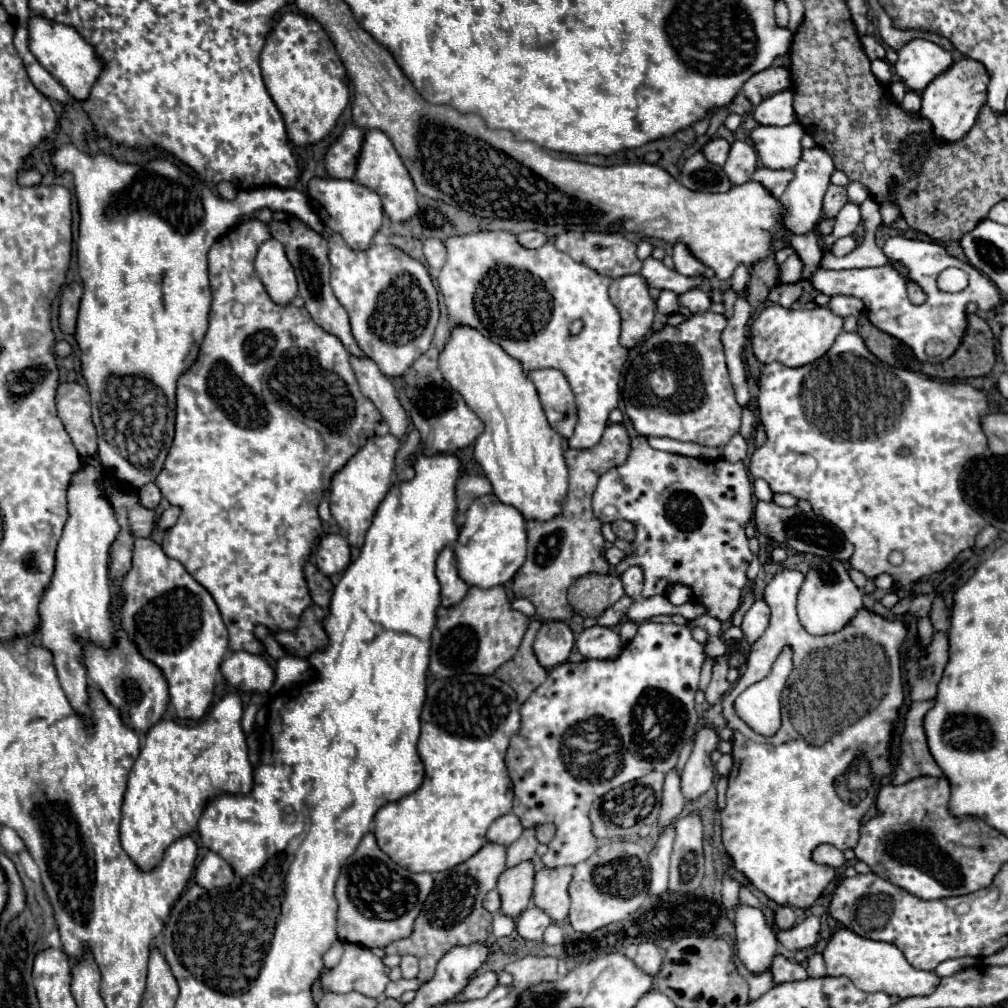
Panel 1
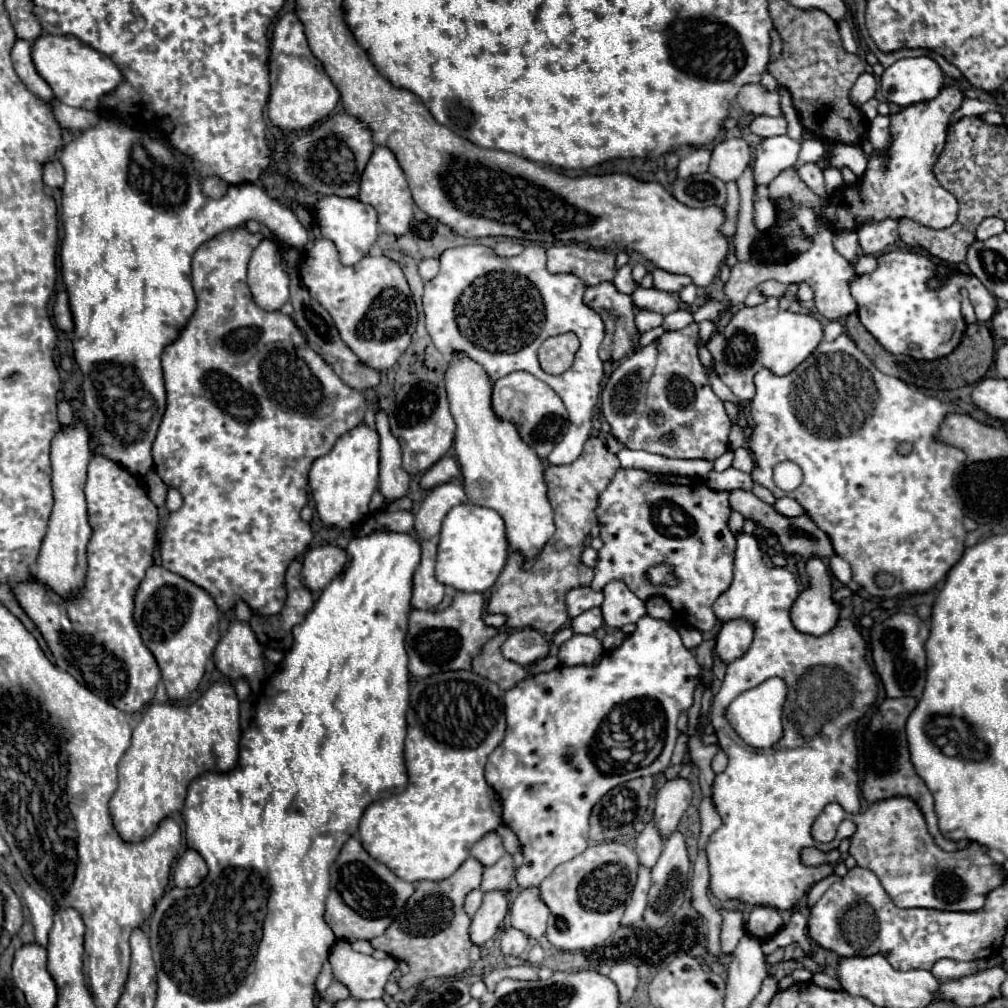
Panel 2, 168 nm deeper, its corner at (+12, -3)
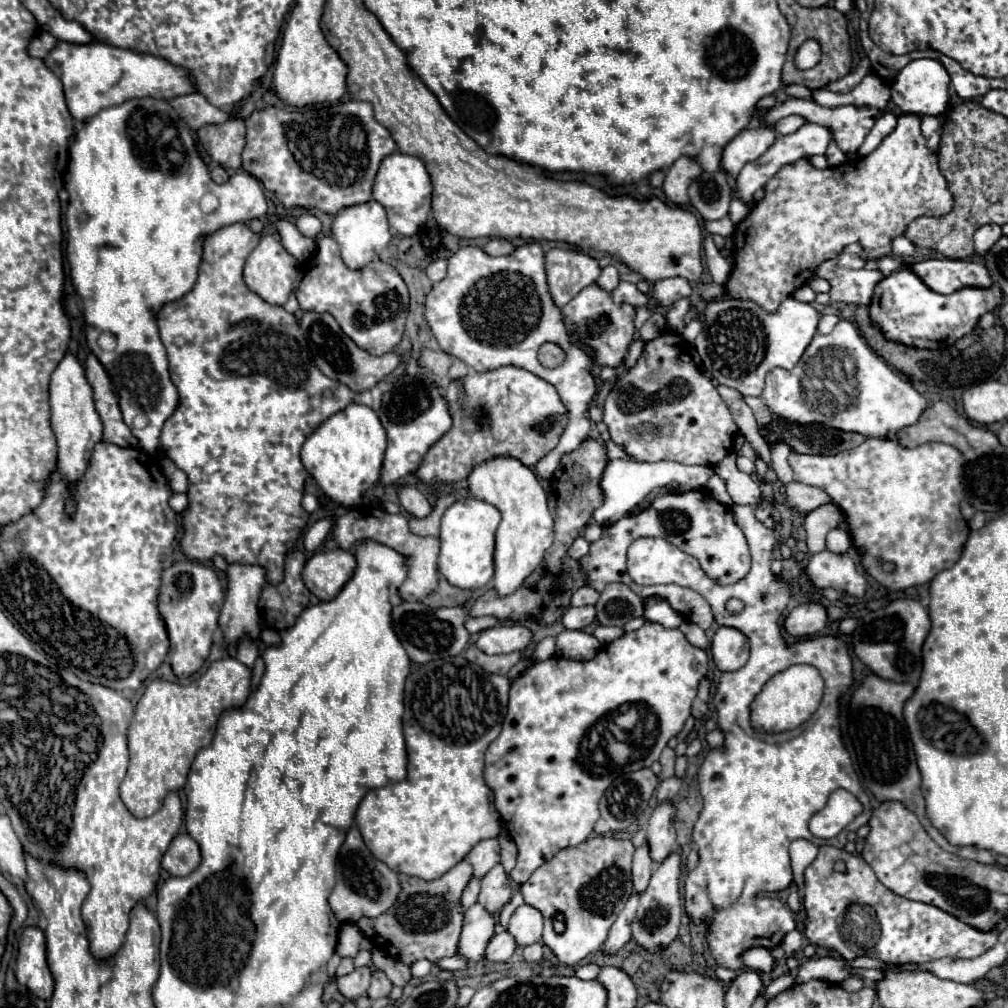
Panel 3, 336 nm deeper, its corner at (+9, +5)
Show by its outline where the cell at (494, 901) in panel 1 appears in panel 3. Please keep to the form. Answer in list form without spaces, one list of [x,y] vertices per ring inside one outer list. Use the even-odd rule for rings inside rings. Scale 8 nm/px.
[[[471,879],[463,891],[463,897],[461,897],[461,907],[463,909],[469,909],[475,901],[477,901],[477,895],[479,895],[479,881]]]

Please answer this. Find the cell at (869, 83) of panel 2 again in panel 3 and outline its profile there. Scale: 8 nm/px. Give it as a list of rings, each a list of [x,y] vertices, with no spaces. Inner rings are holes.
[[[831,141],[831,145],[829,145],[829,149],[827,149],[825,157],[827,157],[827,161],[829,161],[829,165],[831,165],[831,167],[841,165],[841,163],[845,163],[845,161],[847,161],[847,155],[845,155],[837,145],[835,145],[835,141]]]

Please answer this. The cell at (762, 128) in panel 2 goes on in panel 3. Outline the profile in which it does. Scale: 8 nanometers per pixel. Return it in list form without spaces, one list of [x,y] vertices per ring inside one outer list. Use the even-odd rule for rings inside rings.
[[[789,115],[789,117],[783,117],[781,121],[777,121],[777,129],[779,129],[779,135],[789,135],[789,133],[795,133],[801,125],[805,125],[807,119],[799,117],[799,115]]]

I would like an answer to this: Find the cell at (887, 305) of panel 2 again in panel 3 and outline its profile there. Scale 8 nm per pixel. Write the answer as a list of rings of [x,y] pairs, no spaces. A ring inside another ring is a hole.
[[[907,265],[903,271],[879,281],[869,311],[873,323],[885,333],[887,339],[919,349],[943,349],[953,345],[963,335],[969,335],[977,327],[979,317],[987,311],[993,311],[1001,299],[1003,291],[997,285],[989,289],[967,287],[951,295],[939,295],[931,291]]]

